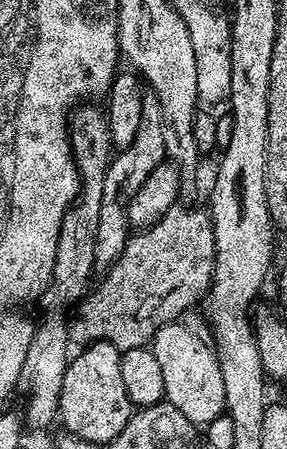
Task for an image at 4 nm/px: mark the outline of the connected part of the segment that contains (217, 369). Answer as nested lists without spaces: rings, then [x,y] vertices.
[[[180,320],[167,322],[165,326],[158,328],[158,332],[152,337],[150,349],[154,360],[158,360],[158,368],[162,368],[164,398],[170,404],[174,404],[174,408],[178,408],[178,412],[182,412],[186,420],[190,420],[198,428],[203,428],[210,420],[225,413],[226,384],[222,384],[222,368],[215,349],[207,341],[204,343],[190,327],[183,326],[182,323]]]

